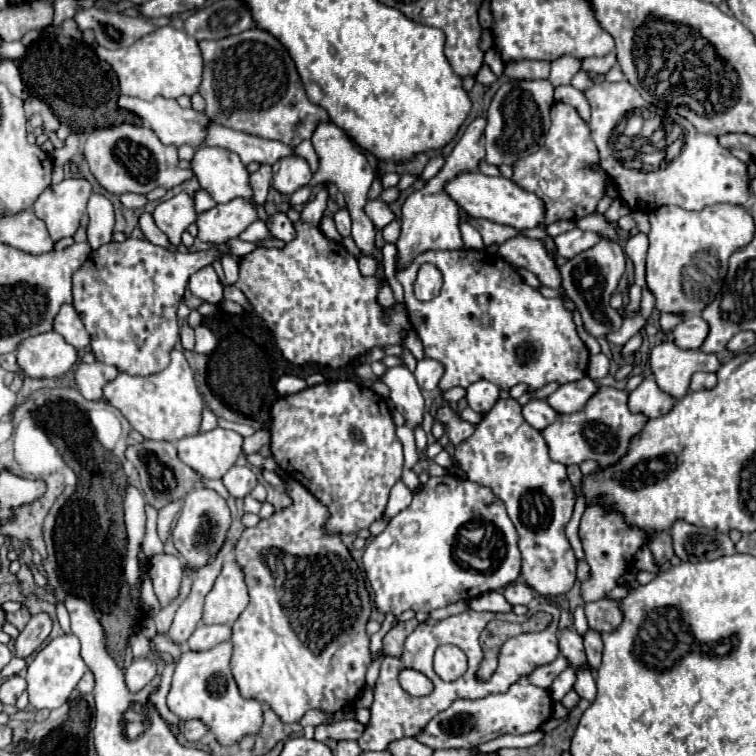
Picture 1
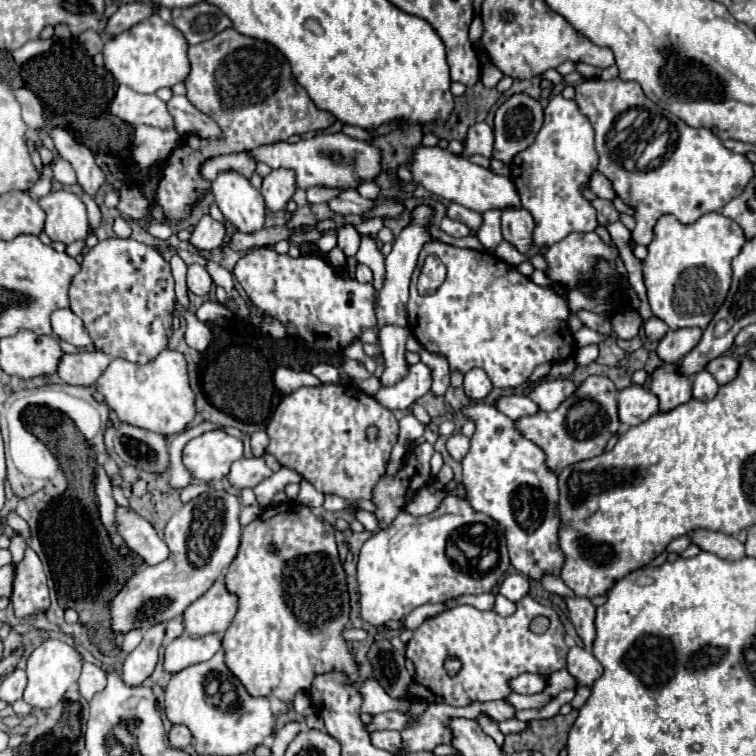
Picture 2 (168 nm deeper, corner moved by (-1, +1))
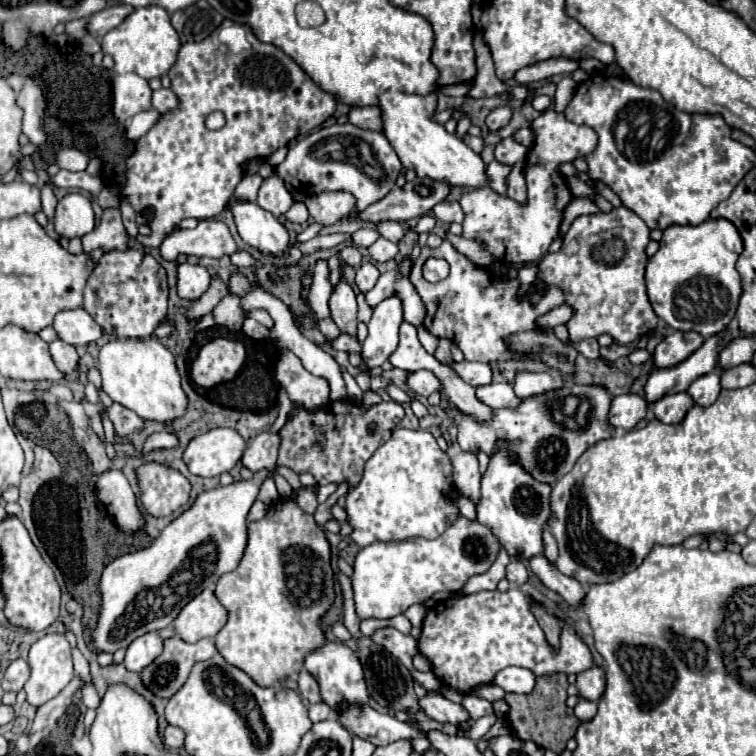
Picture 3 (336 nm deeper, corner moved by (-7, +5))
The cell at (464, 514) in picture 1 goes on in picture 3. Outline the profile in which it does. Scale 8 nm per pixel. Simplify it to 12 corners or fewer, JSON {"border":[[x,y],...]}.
{"border":[[458,516],[438,538],[354,560],[360,618],[390,618],[490,570],[500,540]]}

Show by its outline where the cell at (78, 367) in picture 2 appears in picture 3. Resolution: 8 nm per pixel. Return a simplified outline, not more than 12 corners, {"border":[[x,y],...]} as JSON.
{"border":[[62,340],[50,344],[50,354],[64,374],[74,374],[80,356]]}

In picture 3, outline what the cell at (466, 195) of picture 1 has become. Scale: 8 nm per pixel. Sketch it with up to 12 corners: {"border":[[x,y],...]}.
{"border":[[384,92],[384,136],[406,168],[452,188],[486,164],[432,120],[436,94]]}

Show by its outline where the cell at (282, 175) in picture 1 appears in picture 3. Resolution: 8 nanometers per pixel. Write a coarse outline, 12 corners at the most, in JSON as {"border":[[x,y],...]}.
{"border":[[276,174],[262,182],[256,202],[274,216],[286,214],[292,194]]}

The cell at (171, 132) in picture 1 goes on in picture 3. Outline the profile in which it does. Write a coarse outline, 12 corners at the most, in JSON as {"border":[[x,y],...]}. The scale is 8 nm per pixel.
{"border":[[114,74],[114,116],[128,122],[152,110],[152,88]]}

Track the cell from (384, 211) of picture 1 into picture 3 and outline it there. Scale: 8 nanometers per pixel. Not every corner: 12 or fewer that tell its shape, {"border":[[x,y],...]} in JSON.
{"border":[[322,192],[304,202],[322,226],[352,212],[348,192]]}

